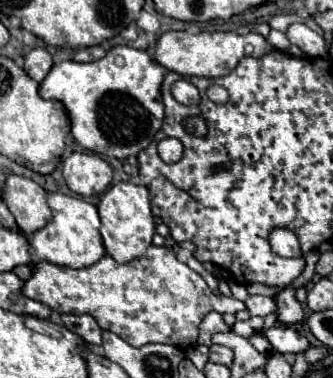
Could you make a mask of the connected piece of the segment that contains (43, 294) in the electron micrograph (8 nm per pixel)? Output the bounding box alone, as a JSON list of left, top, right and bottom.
[22,246,244,350]

